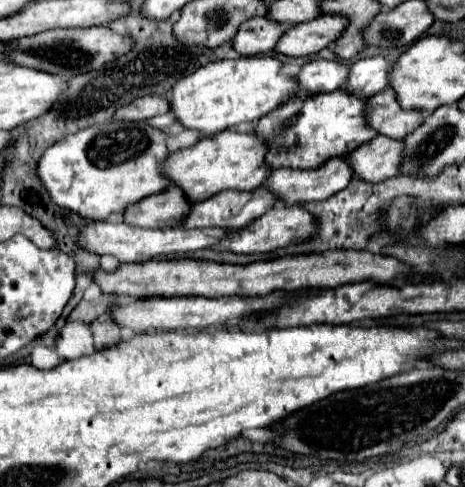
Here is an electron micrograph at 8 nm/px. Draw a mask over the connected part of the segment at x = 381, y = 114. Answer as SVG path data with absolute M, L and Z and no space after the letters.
M392 87L376 93L368 99L368 123L382 135L392 139L404 139L408 133L418 129L424 123L424 111L418 109L402 109L396 101L396 93Z

